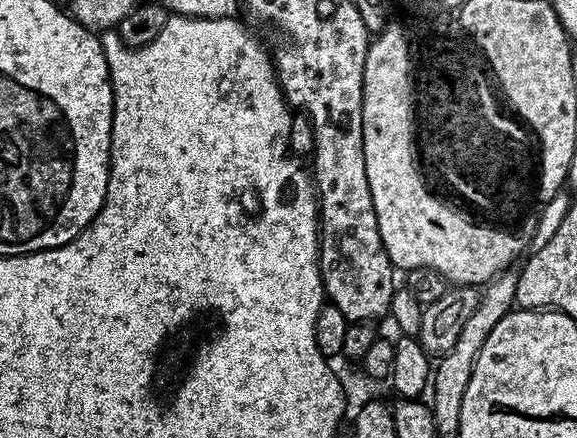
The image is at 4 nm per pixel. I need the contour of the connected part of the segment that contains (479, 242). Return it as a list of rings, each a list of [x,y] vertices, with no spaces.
[[[382,30],[369,43],[367,60],[363,68],[363,156],[367,164],[367,184],[371,184],[371,200],[375,204],[375,216],[379,220],[379,236],[383,236],[383,248],[387,248],[387,256],[392,260],[394,267],[398,271],[408,272],[415,268],[431,268],[438,270],[444,276],[446,283],[459,286],[480,287],[482,284],[490,282],[495,275],[502,270],[508,270],[514,265],[513,261],[521,254],[521,249],[527,246],[527,240],[532,239],[536,221],[531,221],[521,229],[520,232],[510,232],[499,230],[496,226],[483,226],[479,222],[473,222],[465,217],[458,208],[447,208],[447,204],[434,191],[428,190],[417,178],[417,170],[413,170],[413,142],[409,142],[409,66],[405,66],[405,38],[401,38],[401,30]]]

